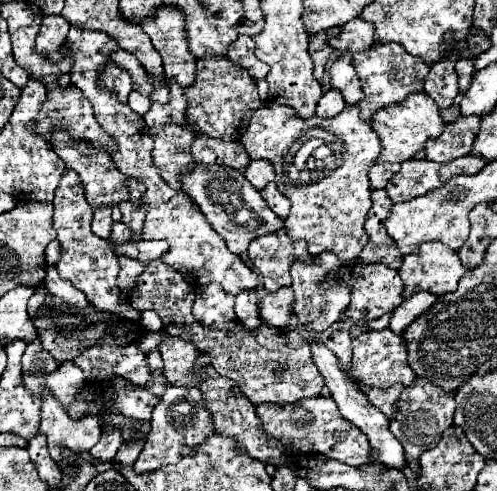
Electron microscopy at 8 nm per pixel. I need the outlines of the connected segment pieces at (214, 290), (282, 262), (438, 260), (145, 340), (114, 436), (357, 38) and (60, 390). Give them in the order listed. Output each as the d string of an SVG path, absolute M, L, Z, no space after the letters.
M217 283L197 287L195 289L195 303L193 303L193 317L203 327L215 327L221 331L229 331L235 323L235 297L225 293L223 287Z
M285 229L279 233L263 235L251 241L247 251L249 261L253 267L261 273L263 289L275 293L281 287L291 285L289 269L293 261L309 261L311 255L307 253L305 245L301 243L301 249L295 249L293 241L287 237Z
M423 243L411 255L403 255L403 265L399 269L399 275L403 279L403 297L411 297L417 291L429 291L433 295L451 293L457 289L457 283L465 271L467 269L459 261L455 249L447 249L443 243Z
M159 331L159 333L145 333L145 337L141 337L141 341L139 341L139 347L143 351L155 349L155 347L159 347L159 337L163 337L163 331Z
M101 433L99 443L89 453L97 463L105 463L105 461L111 461L115 457L121 443L123 441L119 441L119 433Z
M355 17L355 21L349 21L341 29L343 29L341 35L337 35L337 37L333 37L329 41L333 49L357 53L357 51L365 51L365 49L369 49L373 45L375 25L371 25L371 21Z
M67 361L63 365L59 365L53 373L47 375L43 387L63 405L63 407L69 407L81 393L85 385L85 377L83 377L83 371Z

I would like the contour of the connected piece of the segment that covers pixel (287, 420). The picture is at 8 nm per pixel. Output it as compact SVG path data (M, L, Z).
M331 397L301 399L291 405L257 405L263 429L283 445L297 447L301 453L321 453L351 467L361 467L369 461L369 441L349 421L339 417L339 409Z

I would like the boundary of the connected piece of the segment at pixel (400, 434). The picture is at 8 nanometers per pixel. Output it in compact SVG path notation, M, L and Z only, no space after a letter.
M419 379L413 385L409 385L407 389L403 389L403 393L397 399L397 407L399 407L397 417L389 419L389 431L401 441L401 445L405 449L407 467L415 475L419 475L421 473L421 465L419 465L421 453L425 453L427 449L437 445L443 431L453 425L455 399L453 399L453 393L443 393L441 389L435 389L433 385L427 385L427 381Z

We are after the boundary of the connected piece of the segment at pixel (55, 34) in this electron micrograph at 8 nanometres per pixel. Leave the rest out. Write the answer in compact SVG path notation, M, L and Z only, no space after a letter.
M45 17L43 19L43 29L39 31L37 39L37 49L51 61L59 61L59 45L69 33L67 21L63 17Z

